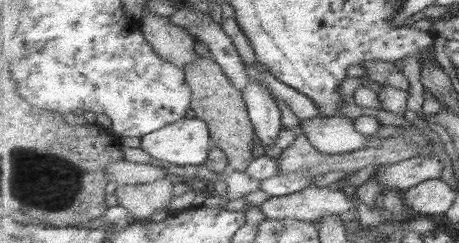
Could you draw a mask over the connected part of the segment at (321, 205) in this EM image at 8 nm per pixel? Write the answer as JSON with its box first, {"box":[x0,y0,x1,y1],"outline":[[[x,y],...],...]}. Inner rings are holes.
{"box":[260,186,358,222],"outline":[[[311,186],[284,197],[270,197],[260,205],[266,220],[298,219],[312,222],[318,218],[340,216],[358,219],[356,203],[340,190]]]}

